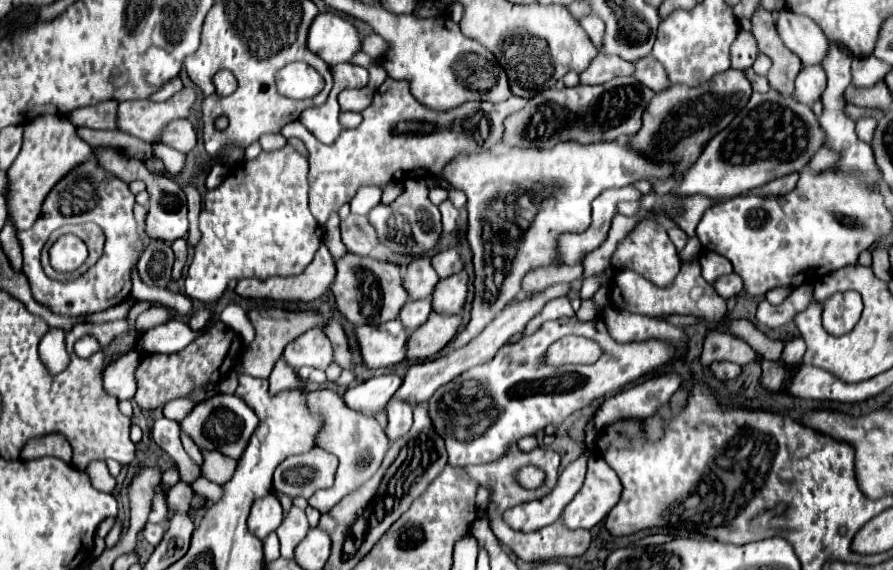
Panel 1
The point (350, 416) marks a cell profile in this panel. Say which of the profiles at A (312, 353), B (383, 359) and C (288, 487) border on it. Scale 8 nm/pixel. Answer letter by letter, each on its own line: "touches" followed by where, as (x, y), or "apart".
A: apart
B: apart
C: touches (334, 473)

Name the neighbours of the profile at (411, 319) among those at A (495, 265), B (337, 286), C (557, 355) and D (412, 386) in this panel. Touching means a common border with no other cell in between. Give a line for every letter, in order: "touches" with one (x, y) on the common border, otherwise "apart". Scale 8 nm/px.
A: apart
B: touches (401, 308)
C: apart
D: apart

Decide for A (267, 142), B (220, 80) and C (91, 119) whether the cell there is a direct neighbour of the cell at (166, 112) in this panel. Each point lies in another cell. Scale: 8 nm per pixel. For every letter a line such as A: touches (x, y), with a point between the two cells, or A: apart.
A: apart
B: apart
C: touches (117, 116)

